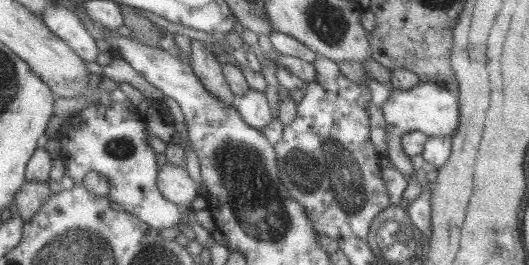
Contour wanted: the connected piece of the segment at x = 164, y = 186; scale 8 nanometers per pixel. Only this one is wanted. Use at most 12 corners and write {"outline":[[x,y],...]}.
{"outline":[[170,162],[159,174],[164,197],[189,208],[200,196],[186,167]]}

